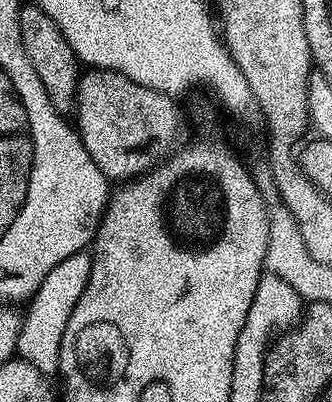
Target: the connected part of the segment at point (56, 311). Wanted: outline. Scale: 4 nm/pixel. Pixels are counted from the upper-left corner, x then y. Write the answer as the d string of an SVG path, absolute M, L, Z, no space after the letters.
M83 251L63 258L59 266L51 266L47 278L43 278L39 290L28 301L29 309L24 309L16 355L47 377L52 377L57 372L57 355L63 330L71 318L71 310L75 310L75 302L79 302L87 286L87 278L91 278L92 261L92 255Z

